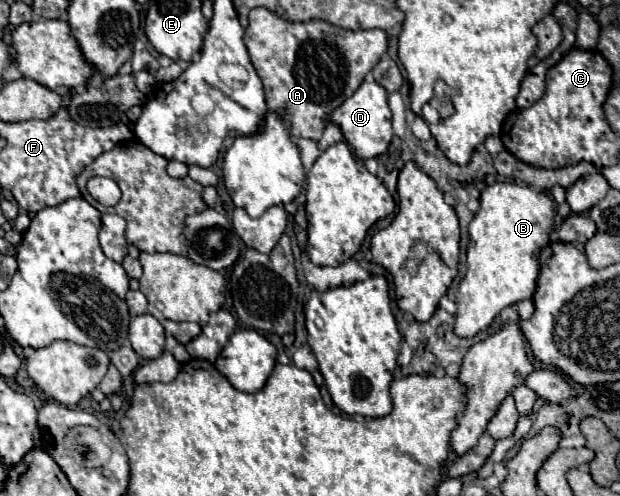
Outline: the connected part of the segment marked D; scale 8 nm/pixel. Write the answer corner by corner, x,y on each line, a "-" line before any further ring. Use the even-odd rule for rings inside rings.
363,82
353,96
349,96
339,108
335,108
327,122
337,124
347,140
347,144
355,150
355,156
361,160
377,158
387,152
387,146
393,138
391,128
391,110
387,106
387,92
377,82

